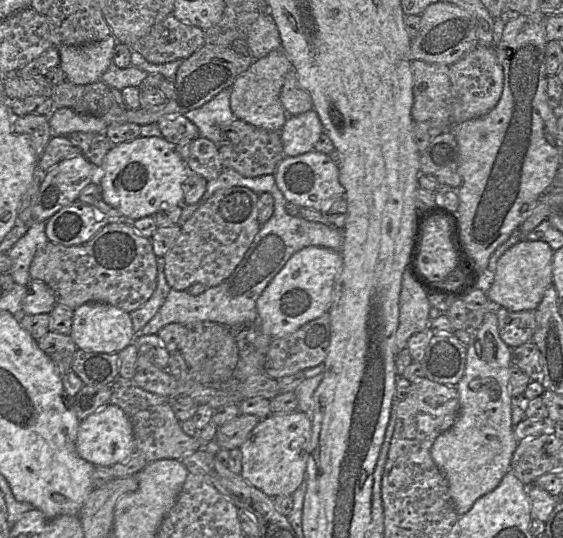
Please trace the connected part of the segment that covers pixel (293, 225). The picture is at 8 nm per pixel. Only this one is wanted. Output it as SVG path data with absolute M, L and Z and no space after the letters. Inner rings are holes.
M223 168L216 179L207 182L206 191L197 203L183 207L178 225L182 226L216 191L236 186L249 188L259 195L269 192L274 199L273 215L261 226L242 261L227 279L217 286L207 288L196 296L189 294L186 290L170 289L158 312L137 335L157 334L162 327L171 323L190 324L203 321L216 322L226 326L240 322L253 322L259 328L256 301L294 253L308 246L341 251L343 233L340 229L308 221L301 216L291 216L286 212L287 200L278 188L273 174L245 177L232 168Z

